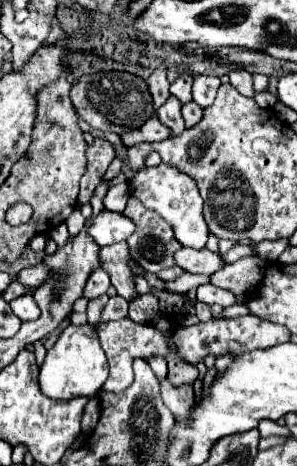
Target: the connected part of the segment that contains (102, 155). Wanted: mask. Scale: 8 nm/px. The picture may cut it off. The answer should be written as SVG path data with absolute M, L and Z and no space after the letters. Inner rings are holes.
M95 137L93 143L87 145L87 171L81 177L77 203L88 204L95 193L95 187L103 181L103 175L109 163L115 159L115 145L103 137Z

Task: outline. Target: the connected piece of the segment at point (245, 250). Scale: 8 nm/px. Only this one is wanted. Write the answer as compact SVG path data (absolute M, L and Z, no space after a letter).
M237 245L237 247L233 247L227 255L223 255L225 257L225 261L227 263L233 263L233 261L239 261L239 259L243 259L243 257L255 257L257 253L255 253L255 249L251 247L251 245Z

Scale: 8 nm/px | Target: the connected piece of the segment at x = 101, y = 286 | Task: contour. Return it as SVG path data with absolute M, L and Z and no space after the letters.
M97 269L91 273L87 285L85 285L85 293L83 297L87 299L95 299L95 297L101 297L107 293L107 289L111 286L109 275L105 275L103 269Z

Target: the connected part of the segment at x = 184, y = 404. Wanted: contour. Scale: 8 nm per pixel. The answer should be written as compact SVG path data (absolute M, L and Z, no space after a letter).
M163 381L161 383L161 395L163 395L163 403L169 407L169 411L175 417L185 419L185 415L193 413L195 395L193 395L193 387L191 385L173 387L173 385L169 385L169 381Z

